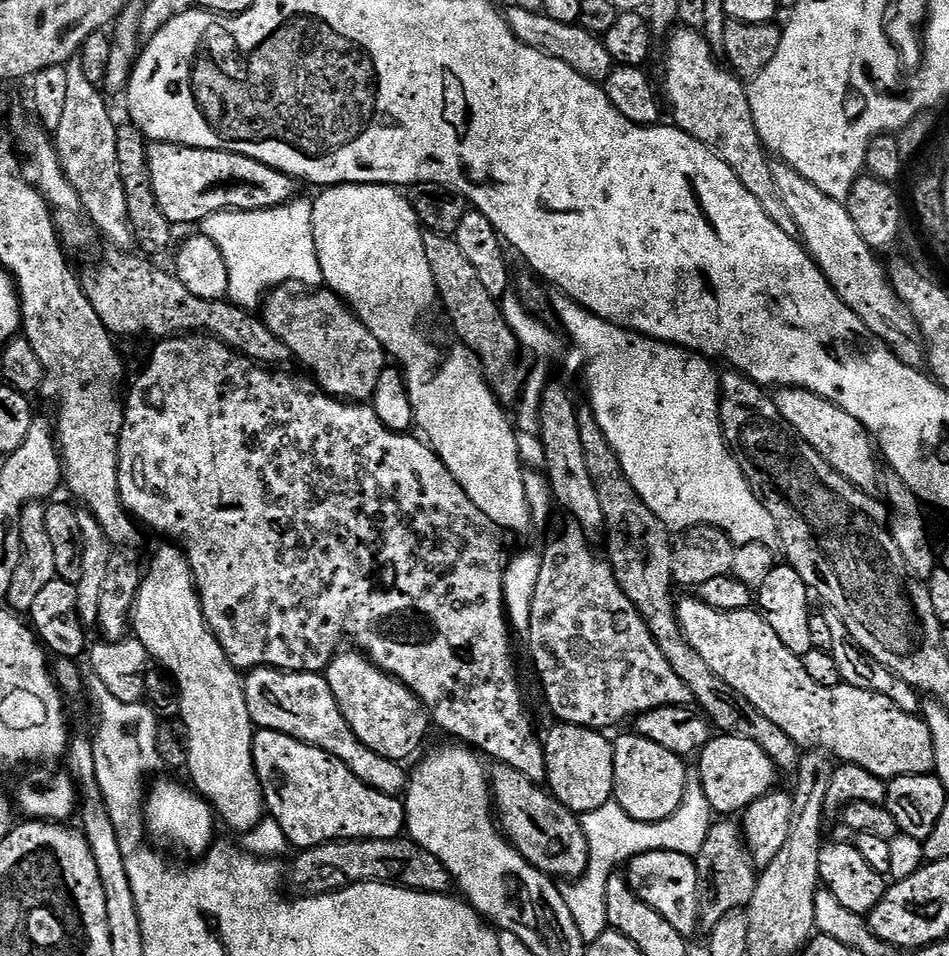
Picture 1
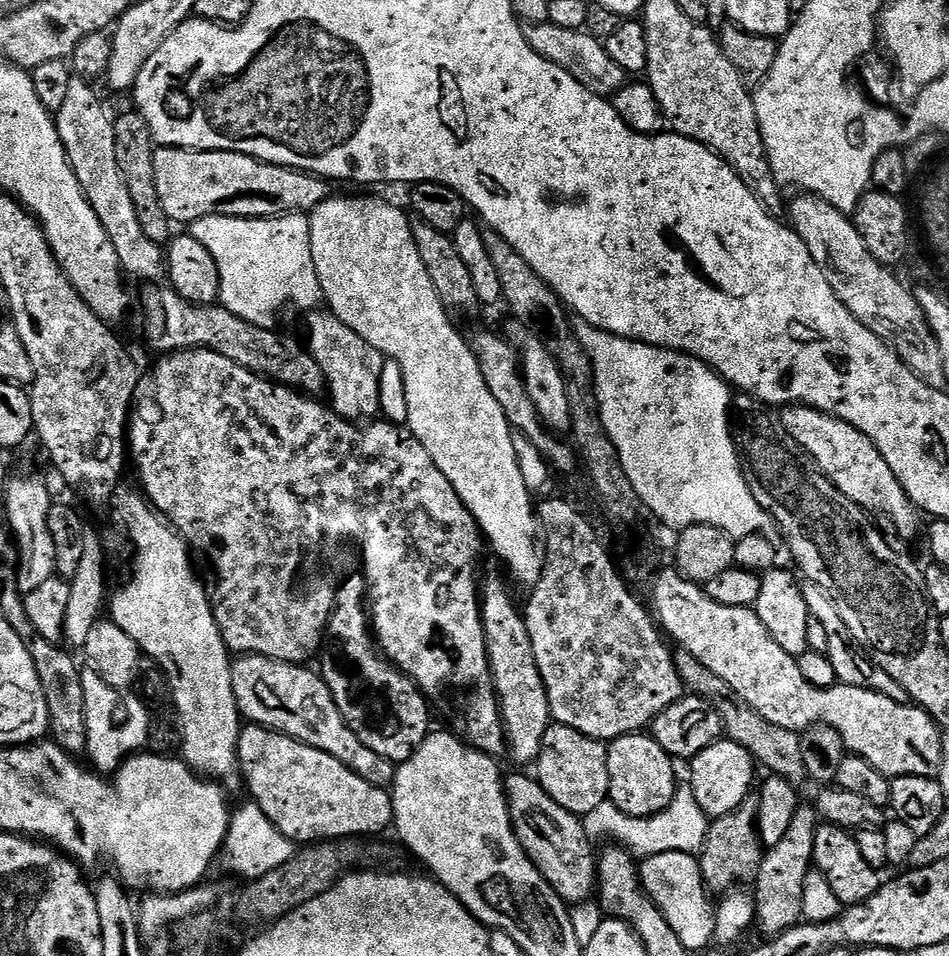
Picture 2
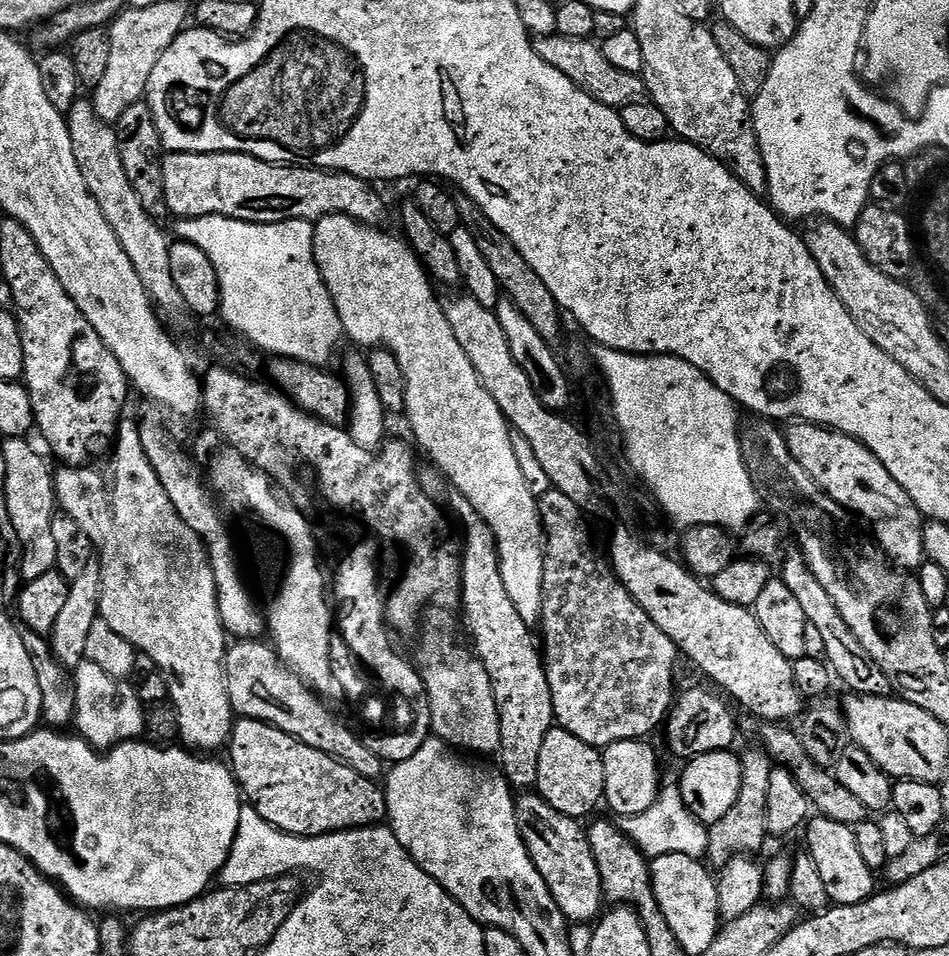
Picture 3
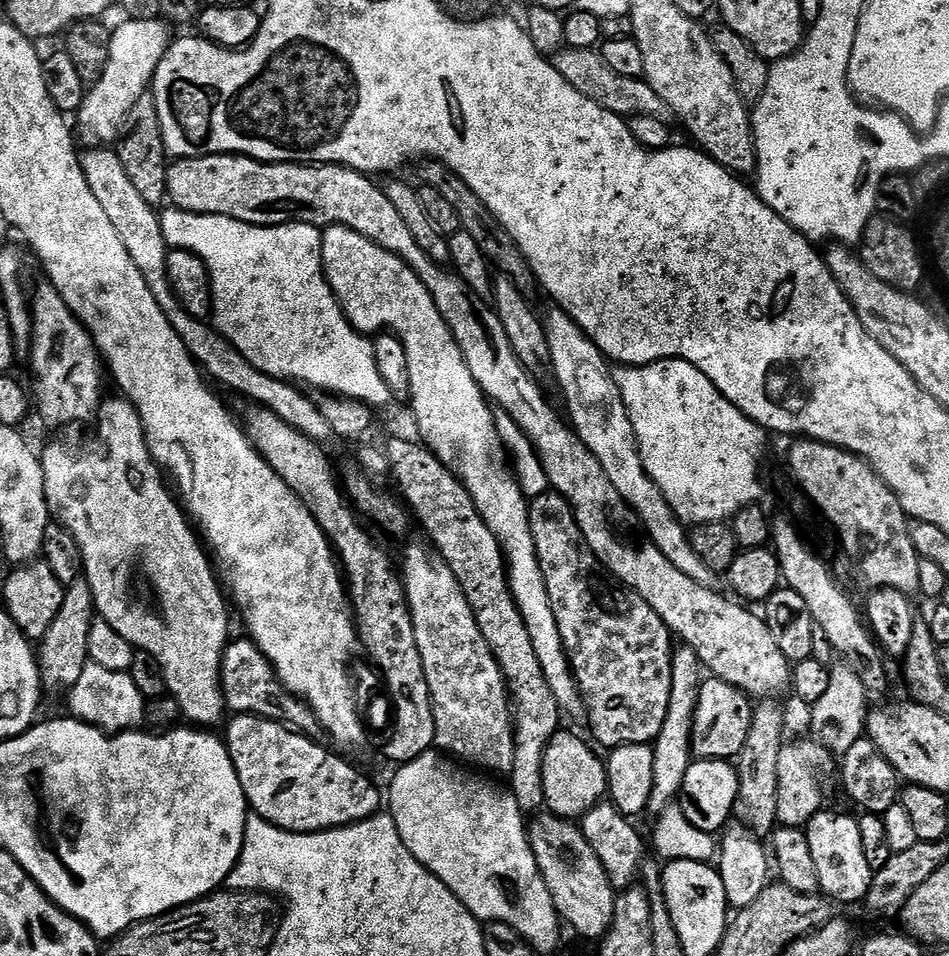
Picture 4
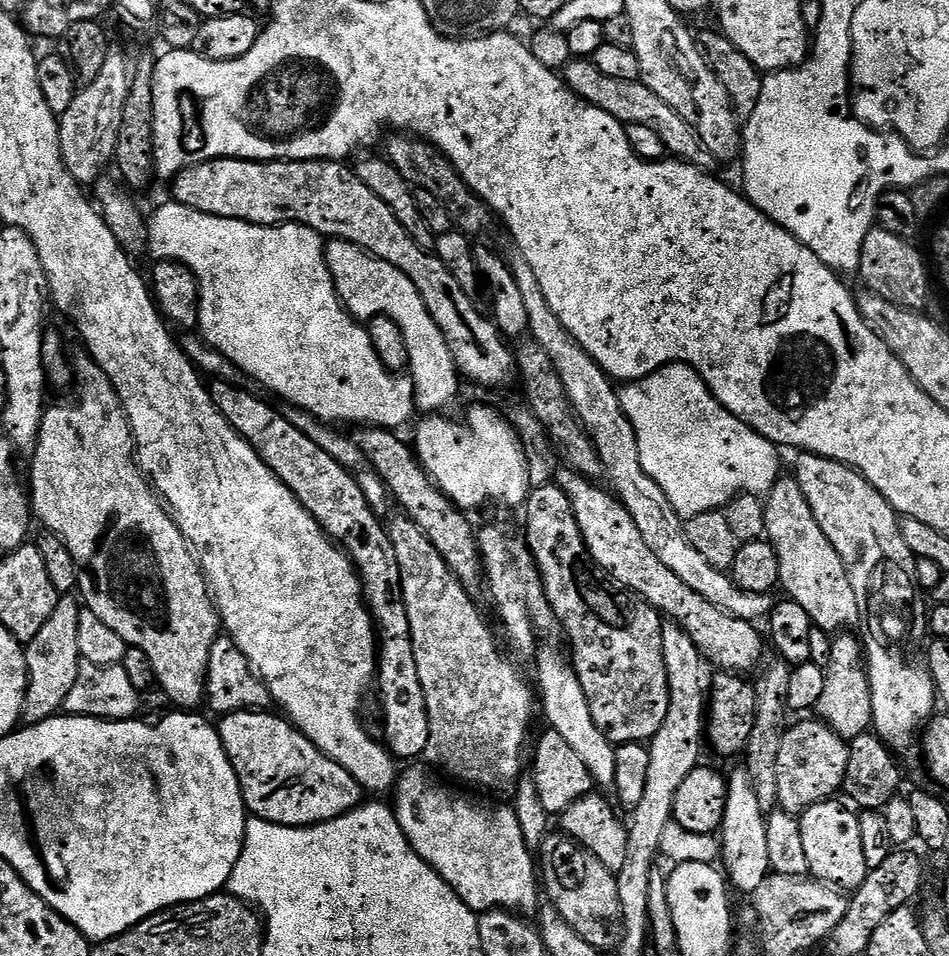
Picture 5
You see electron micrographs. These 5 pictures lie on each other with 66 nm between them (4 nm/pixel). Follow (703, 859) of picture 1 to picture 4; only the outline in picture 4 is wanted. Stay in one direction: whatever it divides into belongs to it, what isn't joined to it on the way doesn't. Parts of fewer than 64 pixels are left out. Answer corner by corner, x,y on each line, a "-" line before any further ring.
764,698
752,709
750,734
746,734
746,746
735,757
738,774
738,816
739,823
761,838
771,837
778,824
778,754
782,754
784,737
784,712
777,701

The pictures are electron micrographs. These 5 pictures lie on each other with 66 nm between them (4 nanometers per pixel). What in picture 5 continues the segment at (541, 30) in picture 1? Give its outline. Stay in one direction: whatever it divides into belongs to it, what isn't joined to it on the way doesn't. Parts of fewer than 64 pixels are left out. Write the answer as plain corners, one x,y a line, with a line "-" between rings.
591,58
569,60
568,65
562,69
562,79
575,96
598,106
598,110
606,110
606,114
610,114
621,124
650,126
650,130
658,130
658,138
666,142
669,157
685,160
687,164
695,164
701,170
713,167
712,155
704,148
702,138
698,138
694,126
690,126
690,122
686,122
682,114
678,114
678,110
666,106
666,102
662,102
662,98
658,98
658,94
654,94
654,90
650,90
650,86
646,86
639,79
626,82
622,78
610,78
607,74
602,74
598,66
594,66

